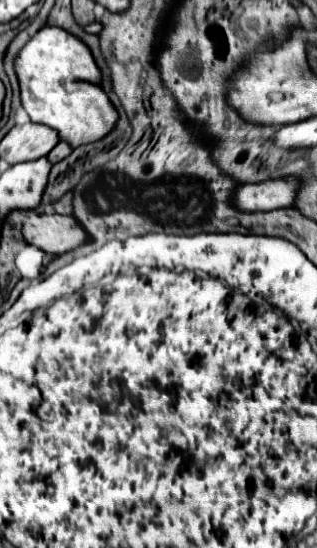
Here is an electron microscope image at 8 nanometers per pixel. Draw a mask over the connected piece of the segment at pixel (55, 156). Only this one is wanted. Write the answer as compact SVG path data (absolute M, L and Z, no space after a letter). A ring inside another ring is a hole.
M61 140L61 142L59 142L59 144L57 144L49 154L47 154L47 160L49 160L51 164L55 164L55 162L63 160L65 156L69 156L69 154L71 154L71 150L73 150L73 148L71 148L67 142L63 142L63 140Z

